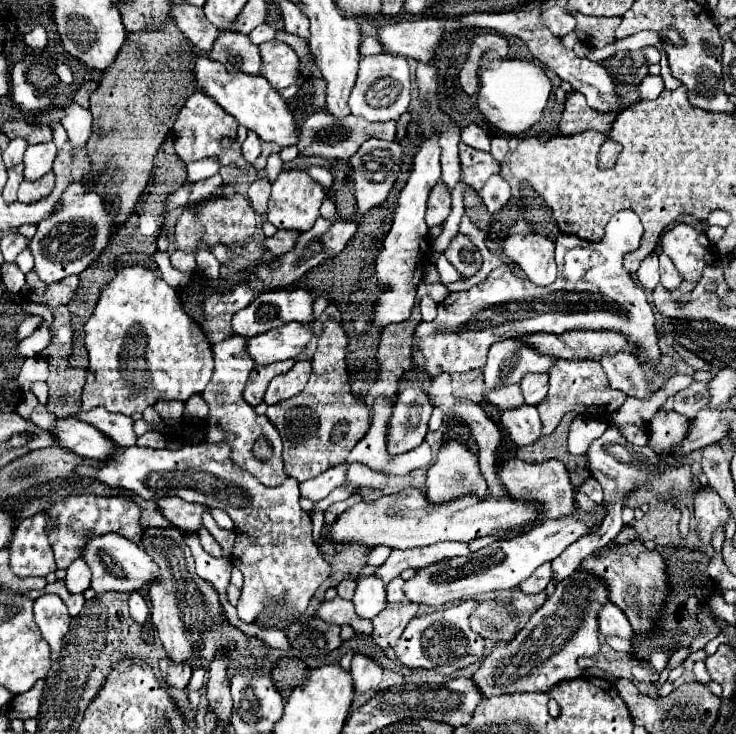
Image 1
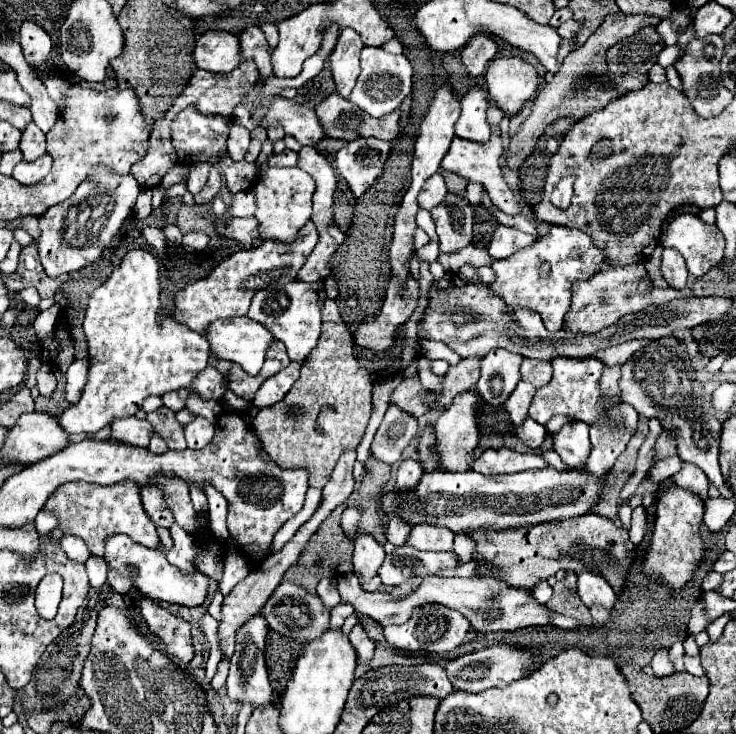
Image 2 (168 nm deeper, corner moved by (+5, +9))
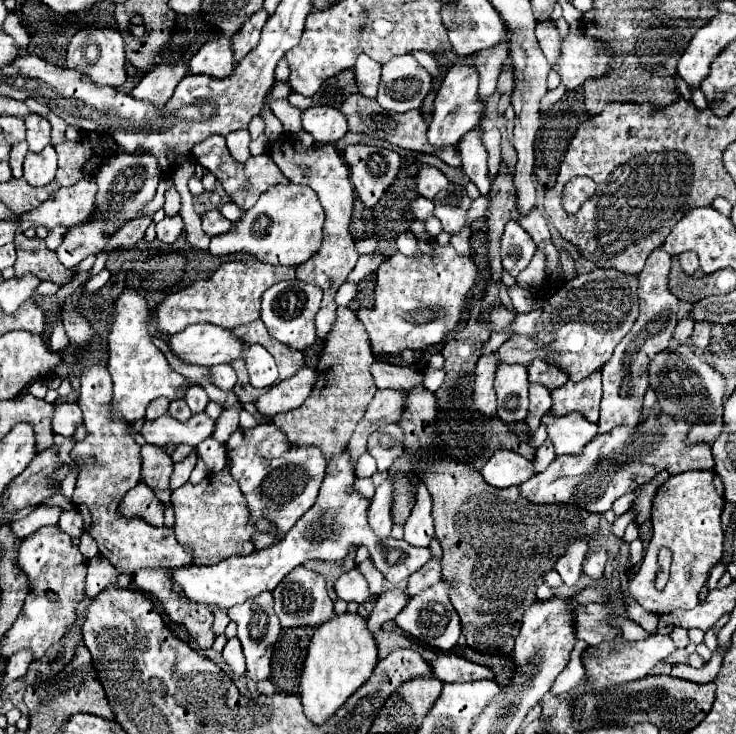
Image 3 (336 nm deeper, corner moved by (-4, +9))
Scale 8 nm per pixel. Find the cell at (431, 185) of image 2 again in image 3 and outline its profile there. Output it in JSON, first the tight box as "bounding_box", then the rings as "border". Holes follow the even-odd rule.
{"bounding_box":[416,165,448,199],"border":[[[422,165],[418,175],[416,175],[416,191],[418,195],[426,197],[426,199],[434,199],[438,195],[438,191],[442,191],[448,185],[448,179],[444,177],[444,173],[436,167],[430,165]]]}

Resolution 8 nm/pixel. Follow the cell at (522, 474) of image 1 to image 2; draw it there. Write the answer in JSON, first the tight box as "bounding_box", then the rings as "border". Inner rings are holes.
{"bounding_box":[473,449,545,475],"border":[[[485,449],[473,465],[473,471],[483,475],[503,475],[503,473],[521,473],[529,469],[545,467],[545,459],[539,453],[517,453],[511,449]]]}

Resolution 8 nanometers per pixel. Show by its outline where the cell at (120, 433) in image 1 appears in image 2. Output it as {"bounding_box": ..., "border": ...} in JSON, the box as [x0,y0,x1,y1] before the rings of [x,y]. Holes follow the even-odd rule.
{"bounding_box":[109,415,153,447],"border":[[[135,415],[133,417],[121,417],[121,419],[113,421],[113,425],[109,425],[109,427],[111,427],[111,437],[115,441],[141,445],[141,447],[147,447],[149,435],[153,433],[151,423],[145,419],[137,419]]]}

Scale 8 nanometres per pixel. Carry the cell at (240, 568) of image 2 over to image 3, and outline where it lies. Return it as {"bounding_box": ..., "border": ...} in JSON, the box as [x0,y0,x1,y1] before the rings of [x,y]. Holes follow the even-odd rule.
{"bounding_box":[228,591,282,681],"border":[[[270,591],[260,593],[258,597],[250,597],[242,605],[234,605],[228,609],[230,619],[236,621],[236,625],[238,625],[238,639],[242,643],[242,649],[246,655],[248,675],[254,681],[270,677],[270,661],[272,661],[272,653],[274,653],[274,643],[278,641],[280,631],[282,631],[280,621],[272,609],[272,603],[268,603],[268,595],[272,595],[272,593]]]}

